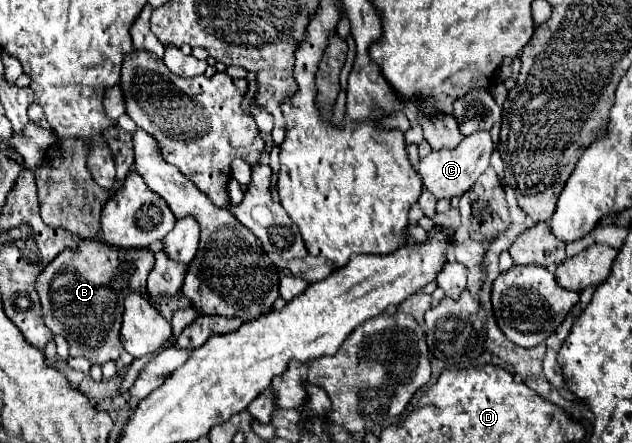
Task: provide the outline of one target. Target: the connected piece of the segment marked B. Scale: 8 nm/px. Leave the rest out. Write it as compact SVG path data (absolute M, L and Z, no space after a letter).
M101 238L95 240L79 240L77 250L63 250L37 278L37 292L43 304L43 320L53 334L65 334L71 344L71 358L83 356L91 364L103 364L107 360L117 360L121 350L119 328L123 316L123 302L127 292L145 290L147 276L153 270L155 258L149 248L145 250L113 250L113 246L105 246Z

